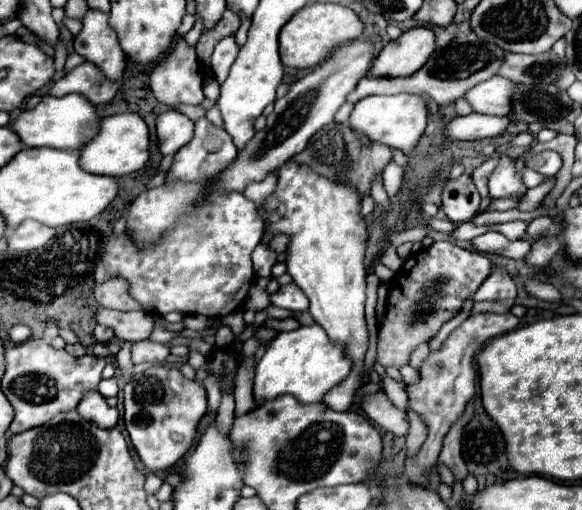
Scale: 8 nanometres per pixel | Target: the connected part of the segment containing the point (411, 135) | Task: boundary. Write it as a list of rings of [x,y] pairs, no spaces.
[[[396,94],[396,96],[368,96],[354,104],[354,110],[348,118],[348,126],[370,142],[378,142],[396,150],[402,150],[406,156],[414,154],[414,148],[426,128],[426,104],[420,96],[414,94]]]

